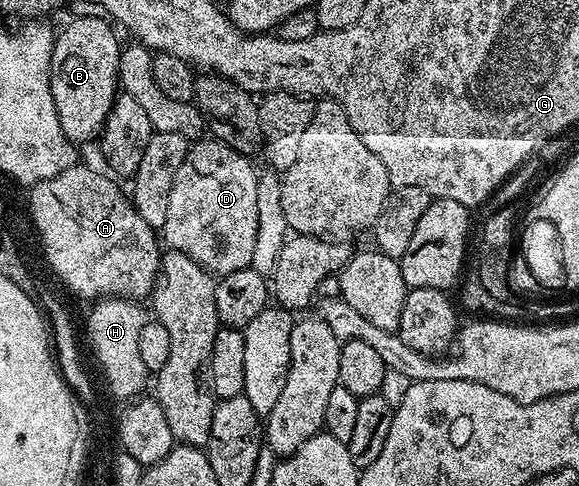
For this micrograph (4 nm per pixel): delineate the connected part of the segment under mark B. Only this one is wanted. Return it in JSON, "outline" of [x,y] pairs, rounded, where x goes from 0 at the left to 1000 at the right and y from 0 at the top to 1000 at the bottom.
{"outline":[[[181,33],[128,35],[109,56],[93,80],[93,103],[86,123],[86,185],[90,212],[97,212],[97,237],[116,290],[155,290],[174,276],[187,228],[199,200],[207,189],[204,173],[204,140],[211,101],[204,93],[204,76],[197,70],[199,53]]]}

